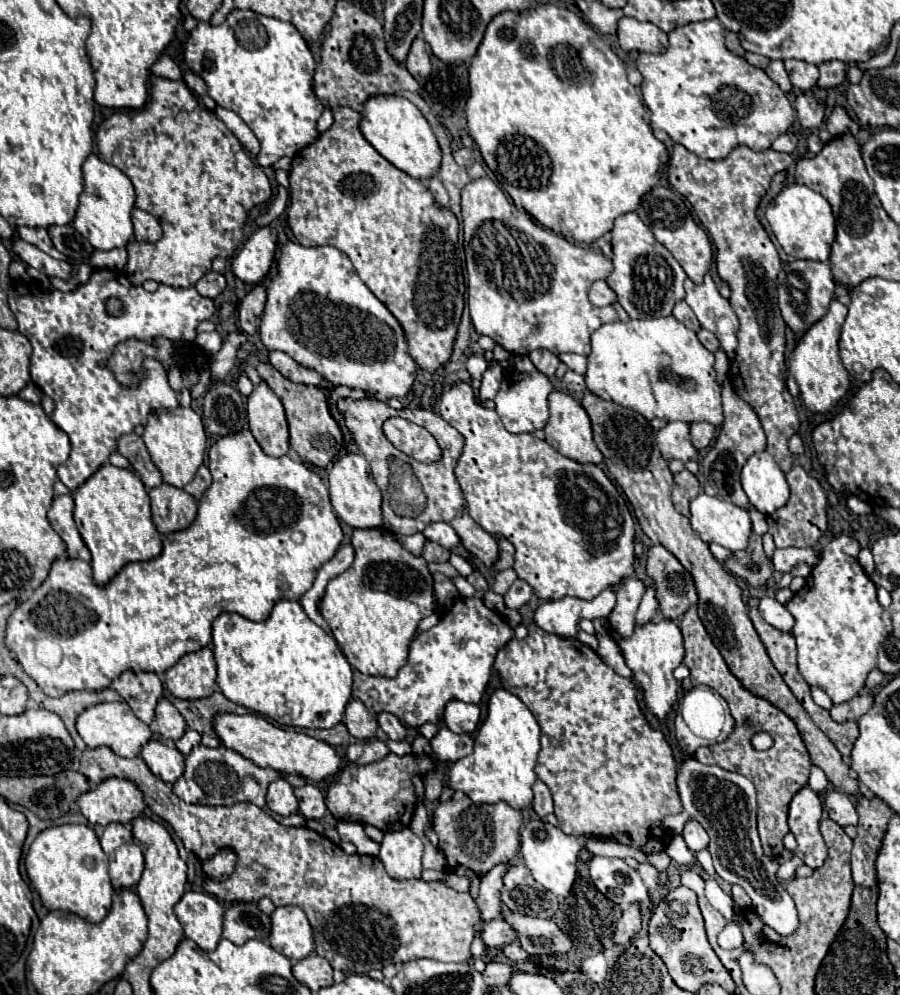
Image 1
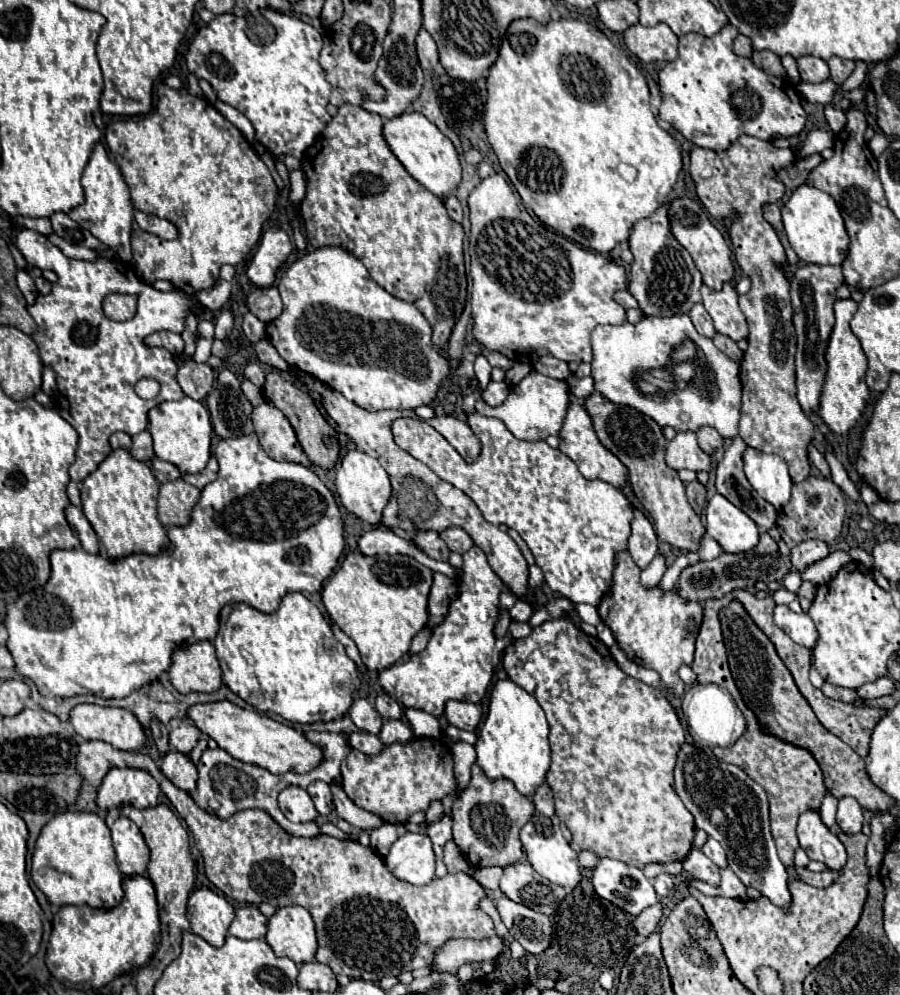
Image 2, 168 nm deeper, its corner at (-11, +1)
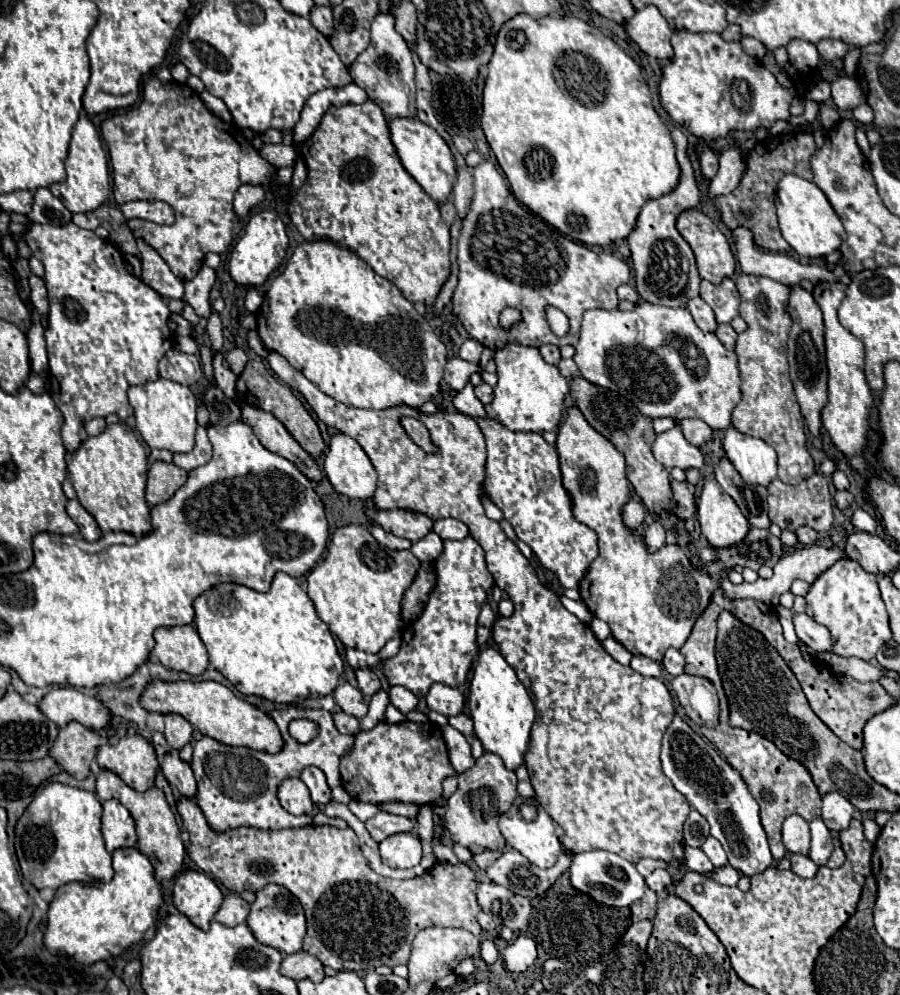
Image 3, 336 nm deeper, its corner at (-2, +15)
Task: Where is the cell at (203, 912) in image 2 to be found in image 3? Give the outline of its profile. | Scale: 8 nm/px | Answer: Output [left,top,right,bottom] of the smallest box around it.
[174,872,224,930]

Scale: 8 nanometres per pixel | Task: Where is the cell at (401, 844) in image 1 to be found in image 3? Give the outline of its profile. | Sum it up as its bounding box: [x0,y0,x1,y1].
[380,832,422,868]

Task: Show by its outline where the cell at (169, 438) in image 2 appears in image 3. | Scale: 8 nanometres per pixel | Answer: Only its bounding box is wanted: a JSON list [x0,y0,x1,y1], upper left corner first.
[128,378,198,452]

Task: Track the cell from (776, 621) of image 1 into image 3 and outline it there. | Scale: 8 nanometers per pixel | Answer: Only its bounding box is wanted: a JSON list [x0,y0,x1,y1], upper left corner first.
[792,612,834,652]

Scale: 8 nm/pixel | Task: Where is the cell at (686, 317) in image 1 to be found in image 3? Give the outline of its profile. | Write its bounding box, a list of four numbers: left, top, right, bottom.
[686,296,716,332]

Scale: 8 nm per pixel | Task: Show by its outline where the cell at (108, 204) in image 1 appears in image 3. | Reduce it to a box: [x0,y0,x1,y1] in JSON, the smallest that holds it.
[50,112,110,214]

